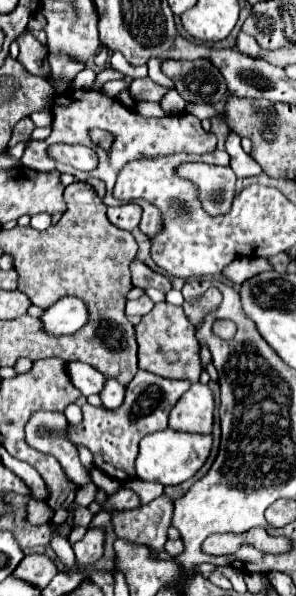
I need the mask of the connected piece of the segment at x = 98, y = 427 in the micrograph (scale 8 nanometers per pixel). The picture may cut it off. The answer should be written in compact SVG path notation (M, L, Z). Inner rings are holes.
M138 370L134 380L126 386L126 396L120 408L108 410L102 406L82 406L84 420L80 426L70 426L70 440L78 446L84 444L94 454L94 466L110 478L126 482L134 478L134 460L138 456L138 442L168 426L168 414L180 396L190 388L186 380L168 380L144 370Z

